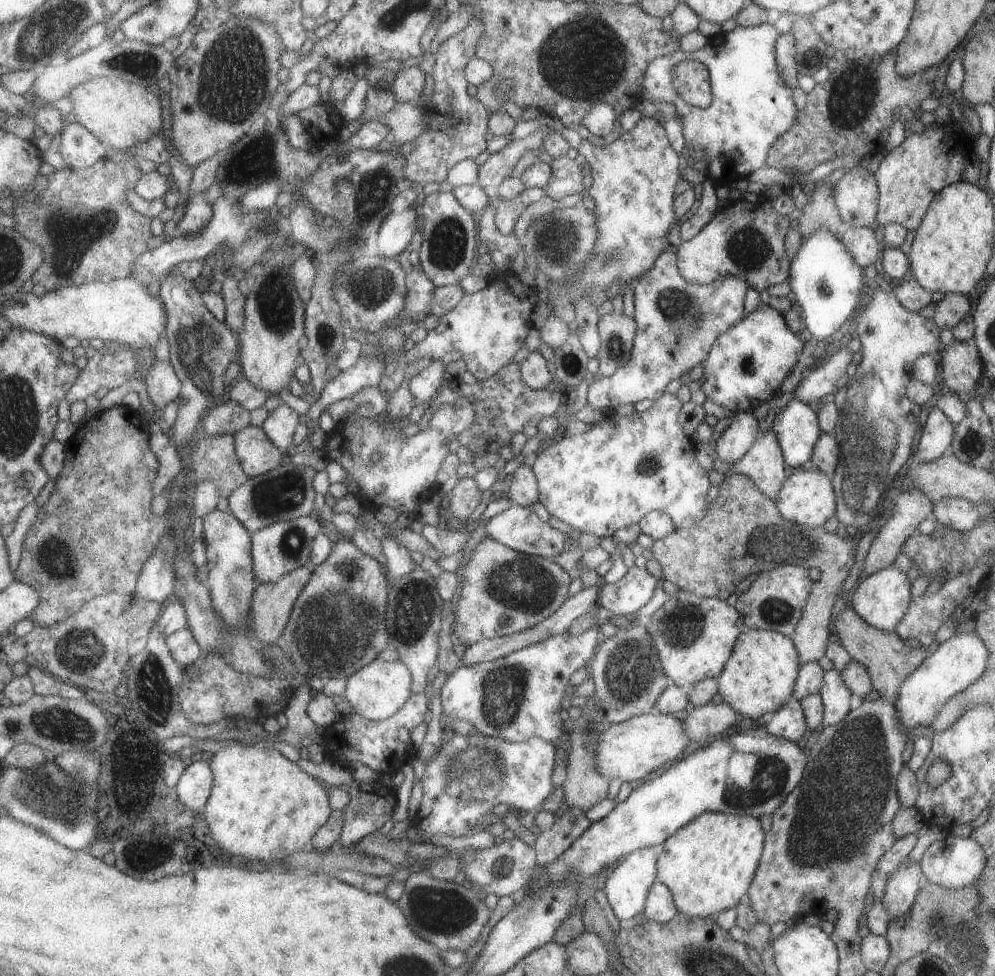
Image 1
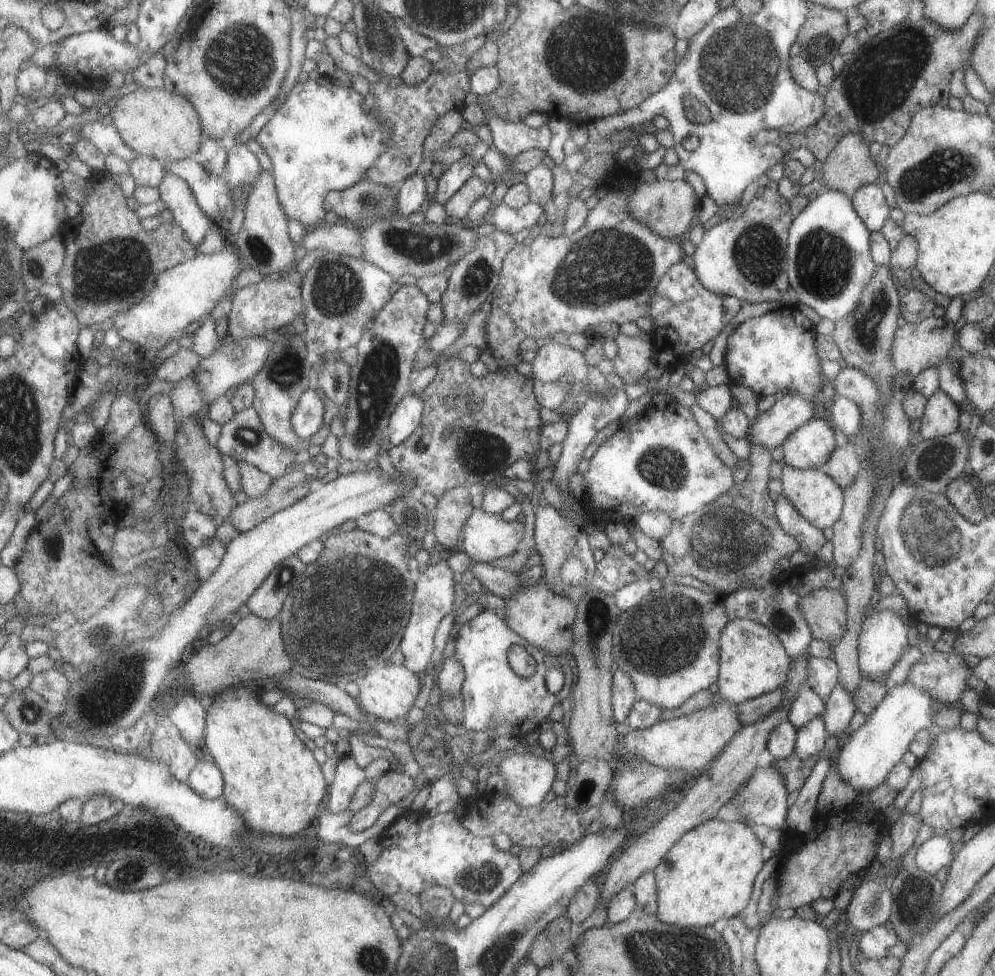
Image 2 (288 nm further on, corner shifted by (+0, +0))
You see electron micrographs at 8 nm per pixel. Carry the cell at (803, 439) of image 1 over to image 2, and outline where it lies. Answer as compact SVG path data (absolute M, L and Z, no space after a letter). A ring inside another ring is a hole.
M811 418L807 424L797 428L781 446L779 460L795 470L817 470L829 454L835 450L833 428L829 422Z

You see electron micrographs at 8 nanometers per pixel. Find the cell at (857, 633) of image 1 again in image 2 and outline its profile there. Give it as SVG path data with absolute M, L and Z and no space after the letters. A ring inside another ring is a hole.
M819 588L805 596L799 610L809 626L813 640L835 644L847 632L847 598L841 590Z

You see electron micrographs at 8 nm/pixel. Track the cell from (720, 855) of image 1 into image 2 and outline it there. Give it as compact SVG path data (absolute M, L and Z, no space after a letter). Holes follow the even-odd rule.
M711 818L687 832L655 870L659 882L659 918L681 928L713 926L721 918L731 920L749 900L755 874L761 870L761 842L741 822Z

